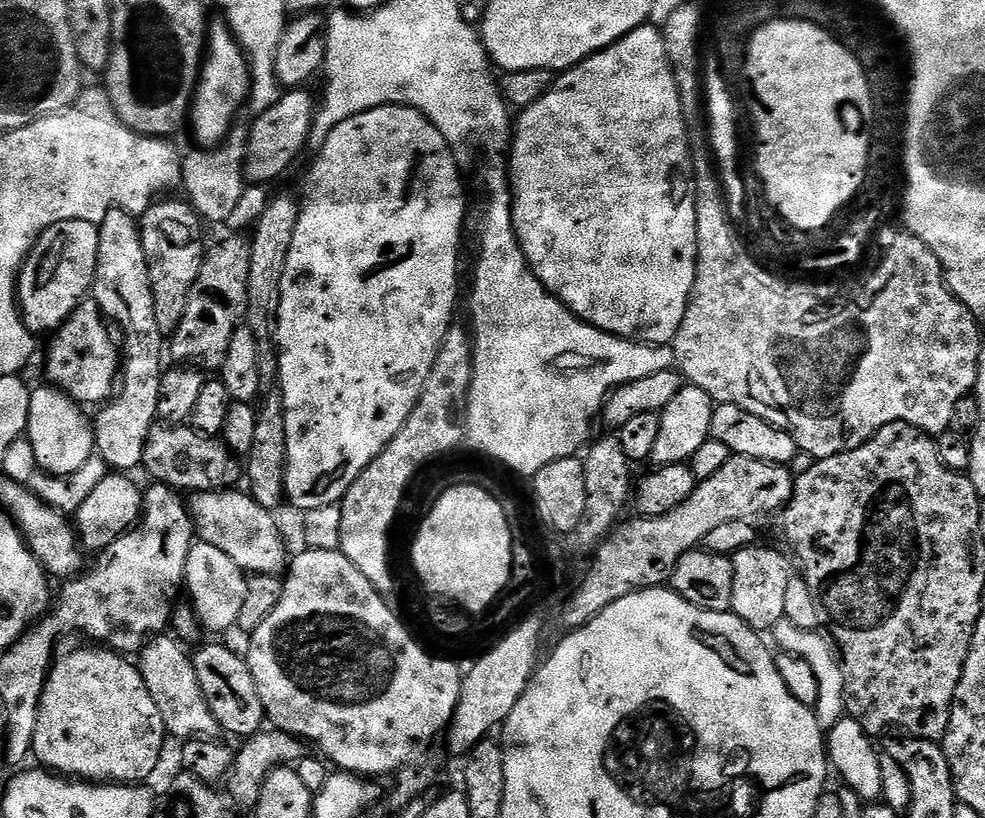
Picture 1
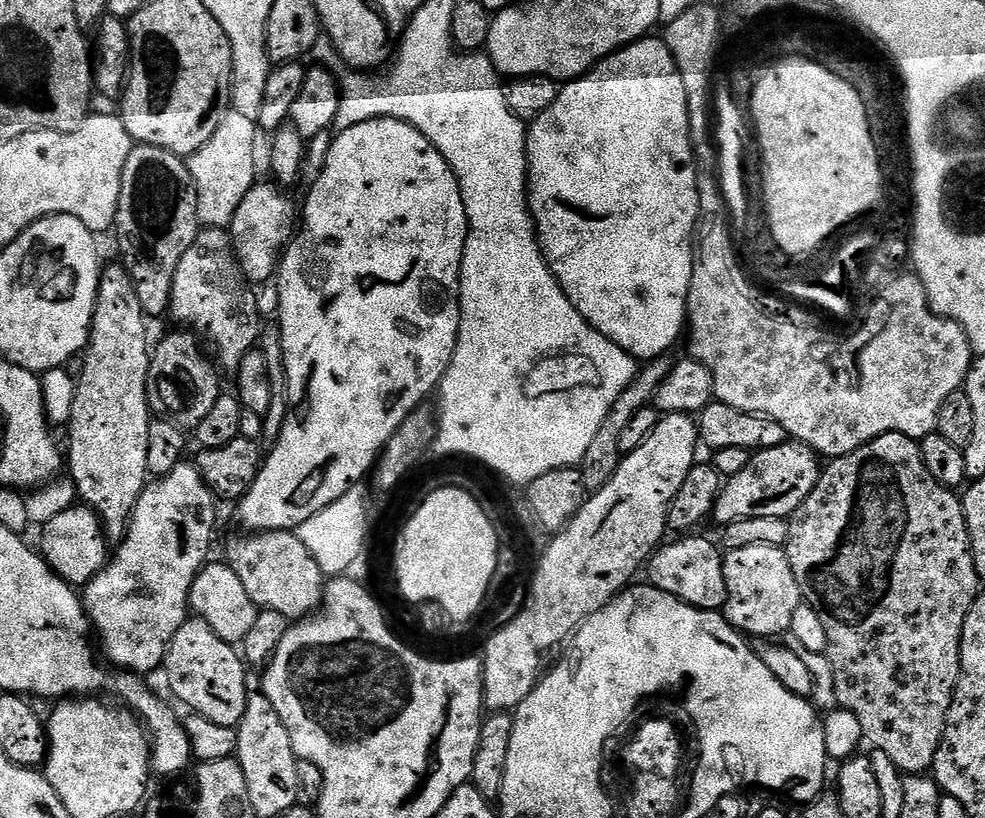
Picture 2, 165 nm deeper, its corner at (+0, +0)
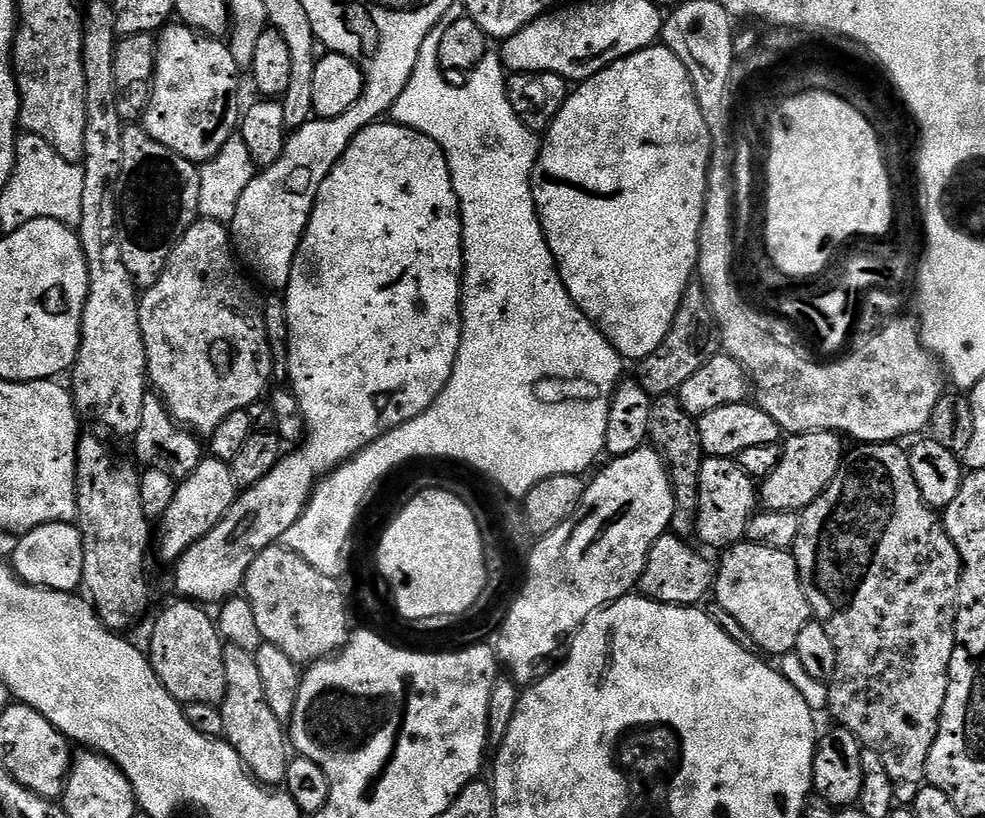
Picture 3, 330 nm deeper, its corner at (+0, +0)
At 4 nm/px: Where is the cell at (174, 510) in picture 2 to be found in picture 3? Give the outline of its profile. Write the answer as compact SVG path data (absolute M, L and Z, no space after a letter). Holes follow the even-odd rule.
M211 458L201 460L194 474L179 481L174 502L170 502L170 506L158 521L161 558L169 562L179 560L186 549L194 546L194 542L202 539L227 514L237 495L236 479L232 477L232 469L225 461Z

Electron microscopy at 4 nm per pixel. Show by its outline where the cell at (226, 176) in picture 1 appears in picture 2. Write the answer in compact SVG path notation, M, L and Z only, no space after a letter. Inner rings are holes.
M230 110L226 118L222 118L218 130L214 130L210 142L206 142L206 146L202 146L202 150L198 150L193 156L187 157L186 163L198 190L198 218L204 228L227 229L234 214L238 214L238 206L242 206L242 198L246 198L246 194L250 194L252 187L257 184L256 132L258 133L257 121L246 118L246 114Z

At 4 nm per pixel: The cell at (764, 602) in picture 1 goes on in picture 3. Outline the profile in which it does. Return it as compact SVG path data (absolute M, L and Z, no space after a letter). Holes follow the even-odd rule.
M741 542L721 556L720 568L718 564L714 572L714 597L721 610L757 644L761 653L779 658L793 651L798 633L813 615L791 551Z

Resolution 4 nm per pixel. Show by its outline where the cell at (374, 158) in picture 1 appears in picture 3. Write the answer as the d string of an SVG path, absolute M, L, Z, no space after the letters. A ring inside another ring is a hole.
M377 122L368 128L363 128L348 144L348 149L342 158L326 174L322 186L316 195L312 213L300 245L294 254L294 262L290 270L290 282L283 293L286 314L288 315L288 380L290 391L296 396L300 413L304 419L304 438L302 443L292 453L285 455L254 486L243 489L237 495L236 501L220 521L211 528L202 539L194 542L175 561L176 568L176 596L199 602L201 605L213 606L237 595L241 591L244 576L250 570L250 562L262 554L262 550L273 547L283 541L286 530L298 522L316 490L317 484L328 473L333 472L352 457L356 456L366 446L370 446L382 434L410 422L418 414L422 414L442 394L450 374L454 370L454 362L458 358L458 346L462 334L462 318L460 317L460 285L464 283L464 239L462 238L462 222L460 221L460 207L458 198L454 194L454 182L450 178L450 166L438 146L426 134L413 128L407 128L395 122Z

